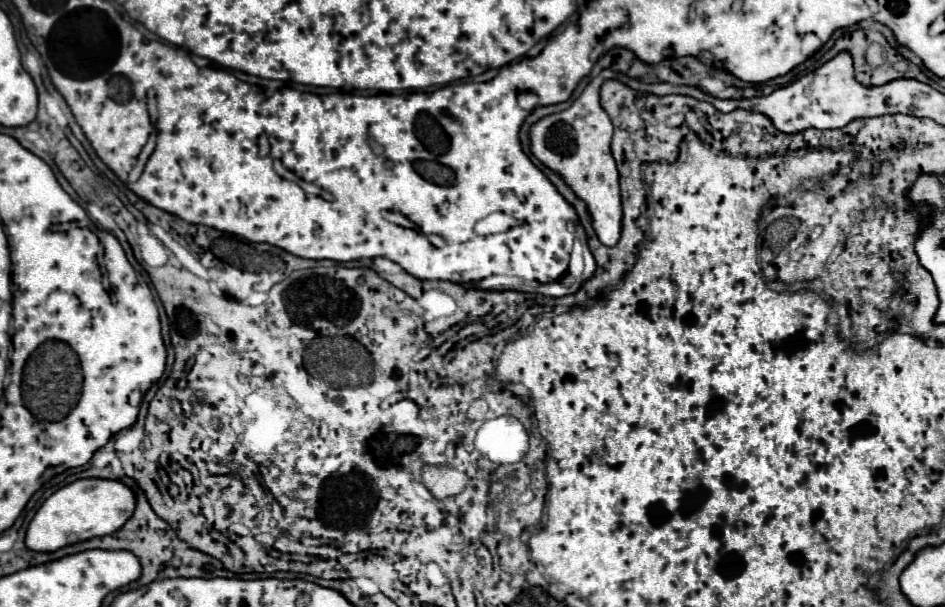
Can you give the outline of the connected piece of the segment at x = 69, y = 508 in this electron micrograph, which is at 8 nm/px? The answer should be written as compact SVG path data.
M78 479L52 493L32 517L26 531L26 547L32 551L56 551L60 547L114 533L132 517L134 491L114 479Z

